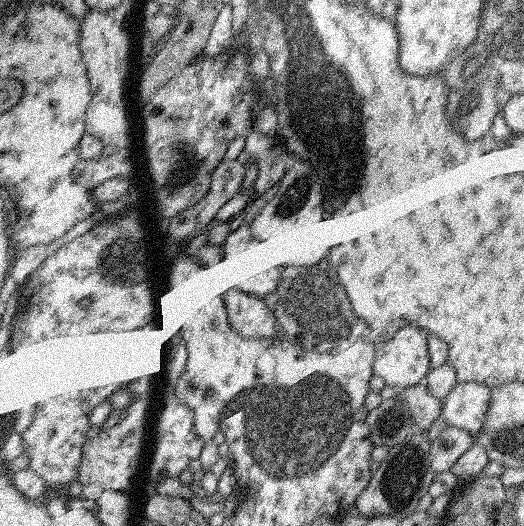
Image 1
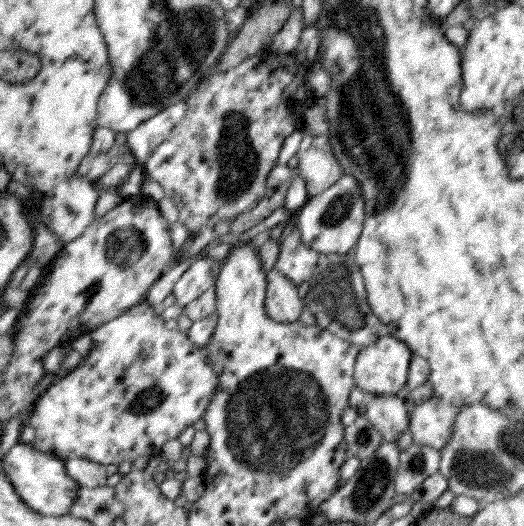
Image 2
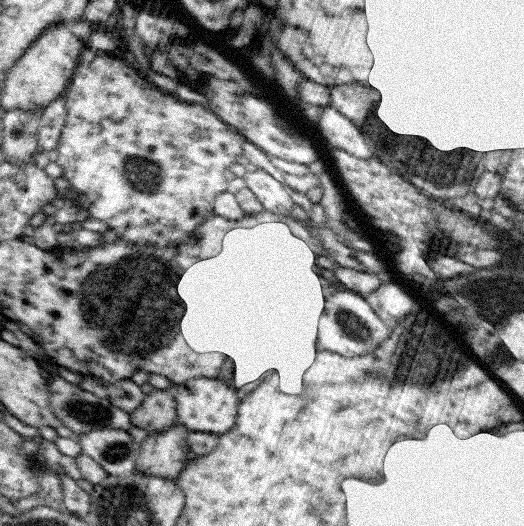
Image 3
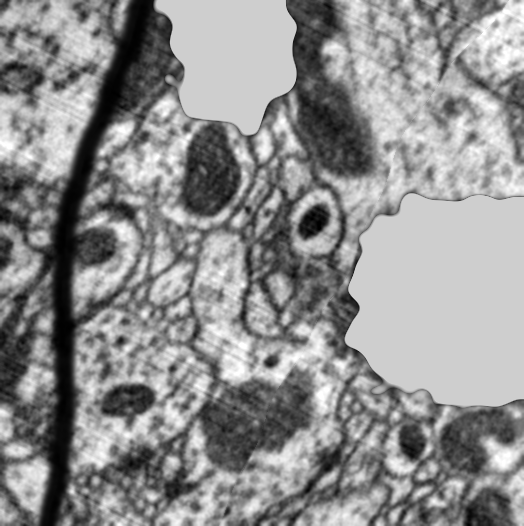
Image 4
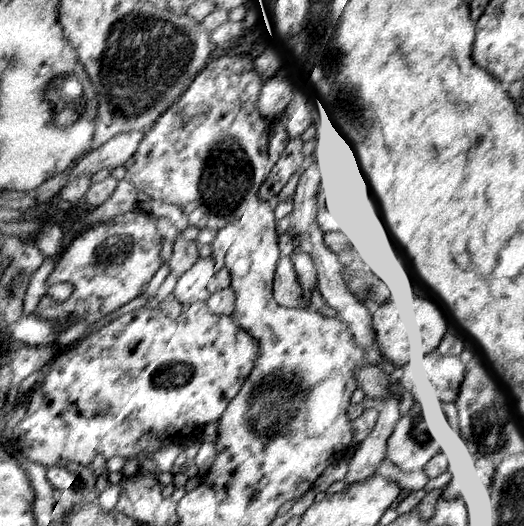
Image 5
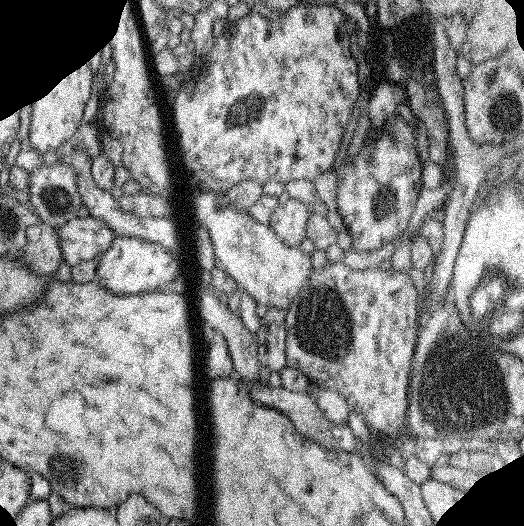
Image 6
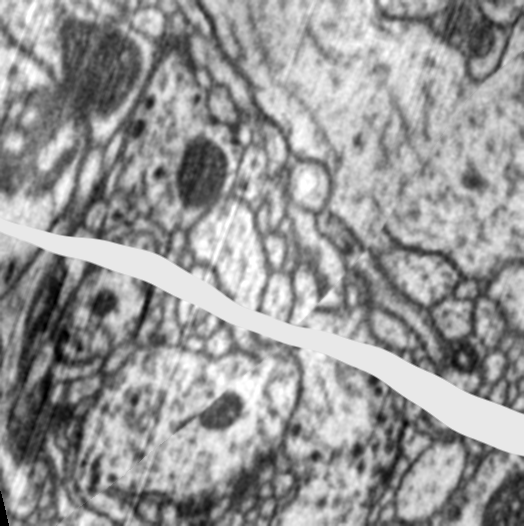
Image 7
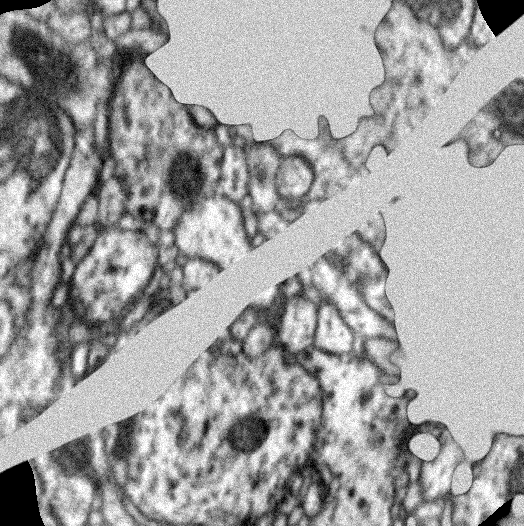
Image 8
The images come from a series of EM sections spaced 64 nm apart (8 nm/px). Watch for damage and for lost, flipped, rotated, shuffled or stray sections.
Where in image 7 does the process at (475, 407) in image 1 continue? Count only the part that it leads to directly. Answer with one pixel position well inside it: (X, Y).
(453, 317)

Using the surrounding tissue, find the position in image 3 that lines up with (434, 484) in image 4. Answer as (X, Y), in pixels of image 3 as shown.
(81, 477)

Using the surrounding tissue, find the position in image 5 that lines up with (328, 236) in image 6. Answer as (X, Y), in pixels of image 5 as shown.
(178, 250)

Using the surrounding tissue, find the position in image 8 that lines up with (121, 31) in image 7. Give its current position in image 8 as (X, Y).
(86, 41)

